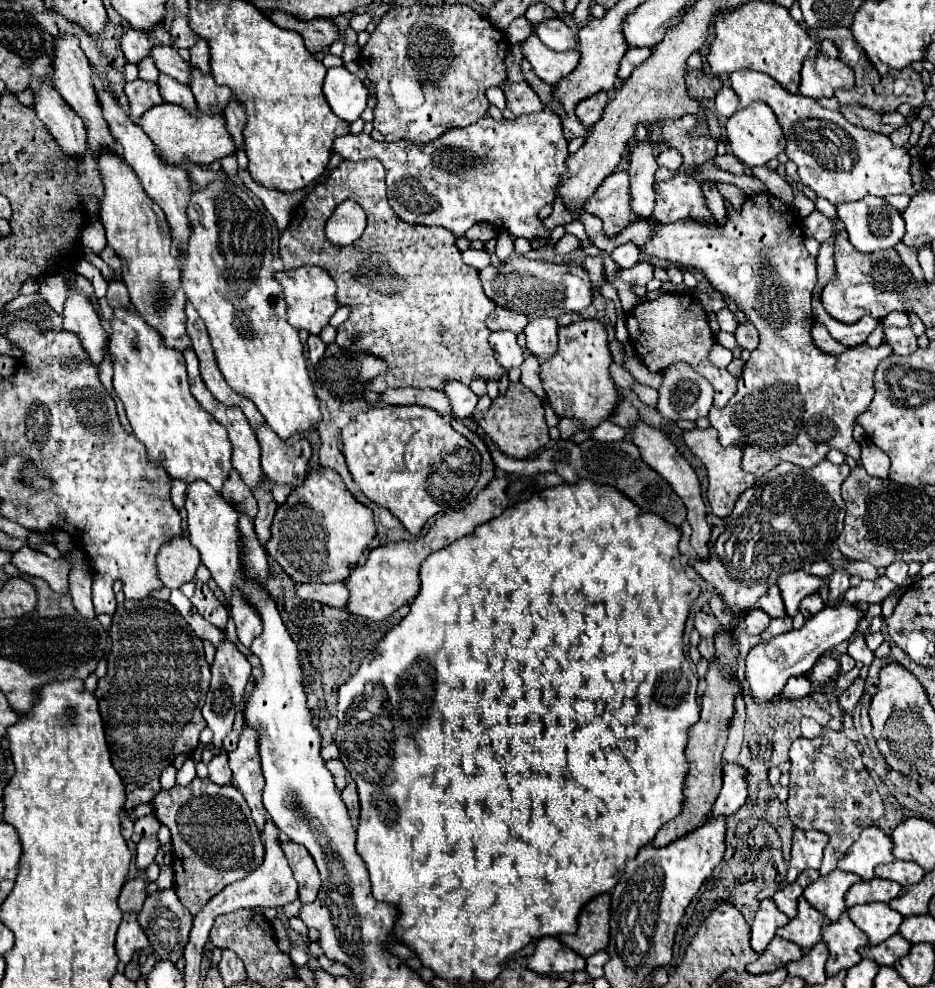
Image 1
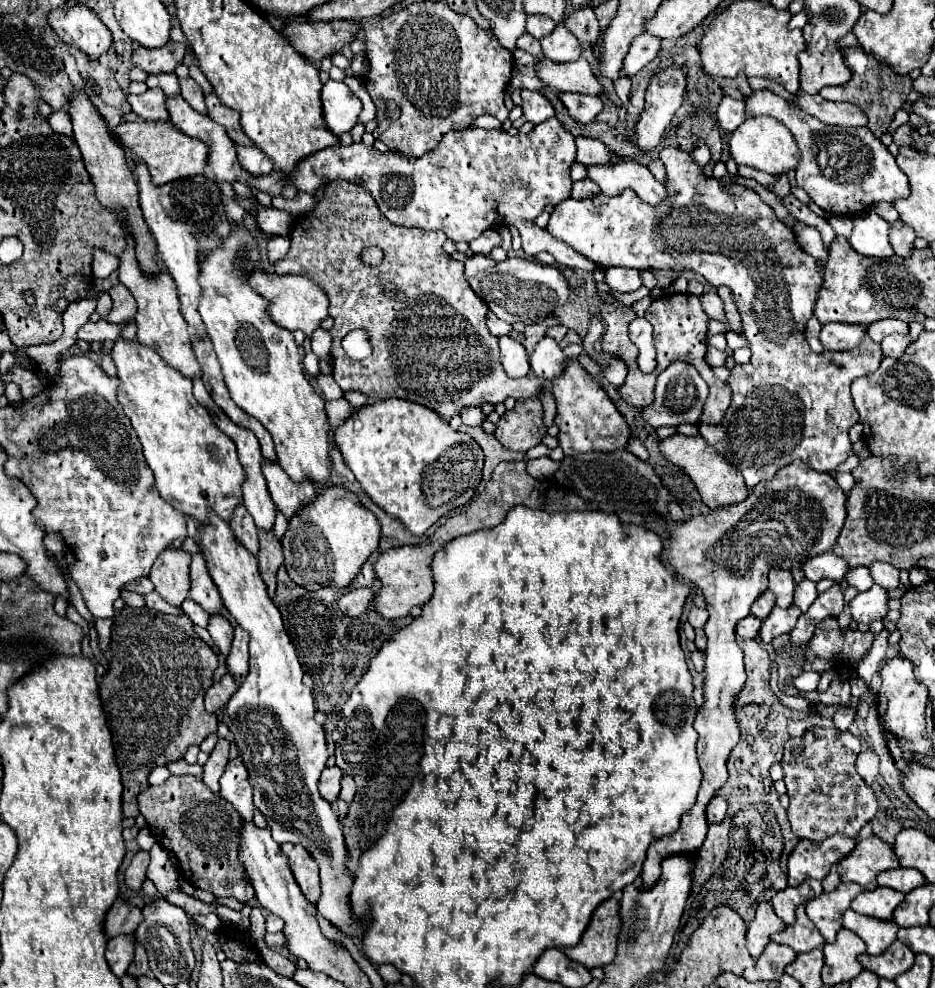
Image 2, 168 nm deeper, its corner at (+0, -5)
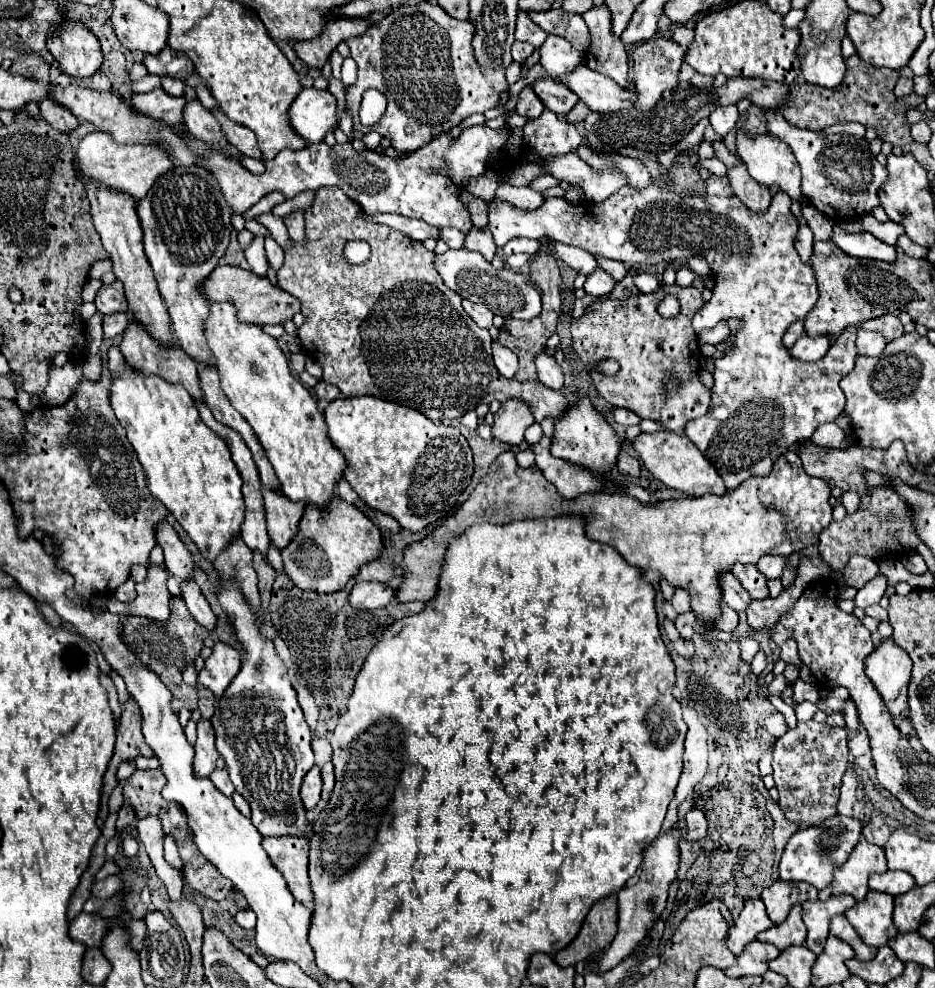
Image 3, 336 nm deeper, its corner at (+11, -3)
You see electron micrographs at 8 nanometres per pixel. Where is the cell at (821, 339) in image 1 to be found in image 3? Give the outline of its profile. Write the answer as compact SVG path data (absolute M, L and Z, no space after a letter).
M795 321L787 331L785 331L785 335L783 335L783 345L789 349L801 335L805 333L805 329L803 329L803 321Z

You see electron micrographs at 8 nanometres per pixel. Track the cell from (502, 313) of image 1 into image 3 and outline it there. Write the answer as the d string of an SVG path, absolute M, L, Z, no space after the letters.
M463 299L463 309L467 311L467 315L469 315L479 327L483 327L483 329L491 329L491 327L493 327L493 313L491 313L485 305Z

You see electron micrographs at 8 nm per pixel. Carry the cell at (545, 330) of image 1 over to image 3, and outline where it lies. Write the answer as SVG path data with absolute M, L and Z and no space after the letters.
M539 353L535 357L535 365L537 365L537 373L539 373L539 381L549 387L549 389L555 389L559 391L563 387L563 371L561 367L557 365L555 357L549 357L545 353Z

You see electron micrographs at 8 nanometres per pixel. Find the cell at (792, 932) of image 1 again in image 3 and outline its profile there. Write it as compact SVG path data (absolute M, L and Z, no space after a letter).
M795 905L781 925L773 925L771 929L761 931L757 935L759 941L771 943L777 949L785 949L789 945L805 945L805 937L807 937L807 929L801 919L801 905Z

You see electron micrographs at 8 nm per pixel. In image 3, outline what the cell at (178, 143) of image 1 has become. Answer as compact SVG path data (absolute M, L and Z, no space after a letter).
M93 131L79 141L75 161L77 173L81 177L101 183L109 189L127 193L129 197L133 197L133 201L141 201L155 183L155 179L173 167L171 157L157 145L119 145L113 141L113 137L109 137L109 133L103 131Z

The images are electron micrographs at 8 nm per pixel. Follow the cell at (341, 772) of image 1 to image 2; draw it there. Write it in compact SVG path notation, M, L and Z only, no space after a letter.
M326 767L320 777L320 795L330 803L336 803L340 793L340 781L342 781L342 771L338 767Z

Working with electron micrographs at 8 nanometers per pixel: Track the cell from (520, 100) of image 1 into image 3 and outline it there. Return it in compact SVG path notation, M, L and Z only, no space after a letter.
M525 87L521 93L519 93L519 99L517 99L517 113L523 115L523 117L529 117L529 119L537 119L541 113L543 113L543 103L541 99L535 95L535 91L531 87Z

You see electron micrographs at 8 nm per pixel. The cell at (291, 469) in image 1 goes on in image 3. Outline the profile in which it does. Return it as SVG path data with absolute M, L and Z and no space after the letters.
M263 489L263 499L271 545L285 549L285 545L289 545L289 541L297 535L297 525L303 517L305 503L293 503L285 495L269 489Z

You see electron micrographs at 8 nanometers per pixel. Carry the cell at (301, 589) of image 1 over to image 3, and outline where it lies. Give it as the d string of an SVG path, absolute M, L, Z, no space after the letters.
M357 583L349 595L349 605L357 609L377 609L387 607L395 597L393 587L385 583Z

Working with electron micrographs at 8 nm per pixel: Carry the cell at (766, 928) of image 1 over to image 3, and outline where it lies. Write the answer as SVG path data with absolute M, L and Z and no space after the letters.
M749 899L745 903L741 915L733 923L733 927L729 929L727 947L735 955L739 955L745 949L745 945L757 937L757 933L761 933L769 927L773 927L773 921L767 917L763 901L761 899Z

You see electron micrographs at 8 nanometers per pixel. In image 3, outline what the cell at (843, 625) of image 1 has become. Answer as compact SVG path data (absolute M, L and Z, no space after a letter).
M879 573L865 587L859 589L859 593L855 597L855 605L861 609L867 609L869 605L879 603L879 599L885 595L885 589L887 589L887 577Z

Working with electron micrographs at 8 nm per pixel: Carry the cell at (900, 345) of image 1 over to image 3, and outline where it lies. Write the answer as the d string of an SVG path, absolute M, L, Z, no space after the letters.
M859 327L859 333L857 333L857 353L859 355L871 355L871 357L877 357L879 353L883 353L885 349L885 337L881 337L881 333L875 333L875 331L865 331Z

